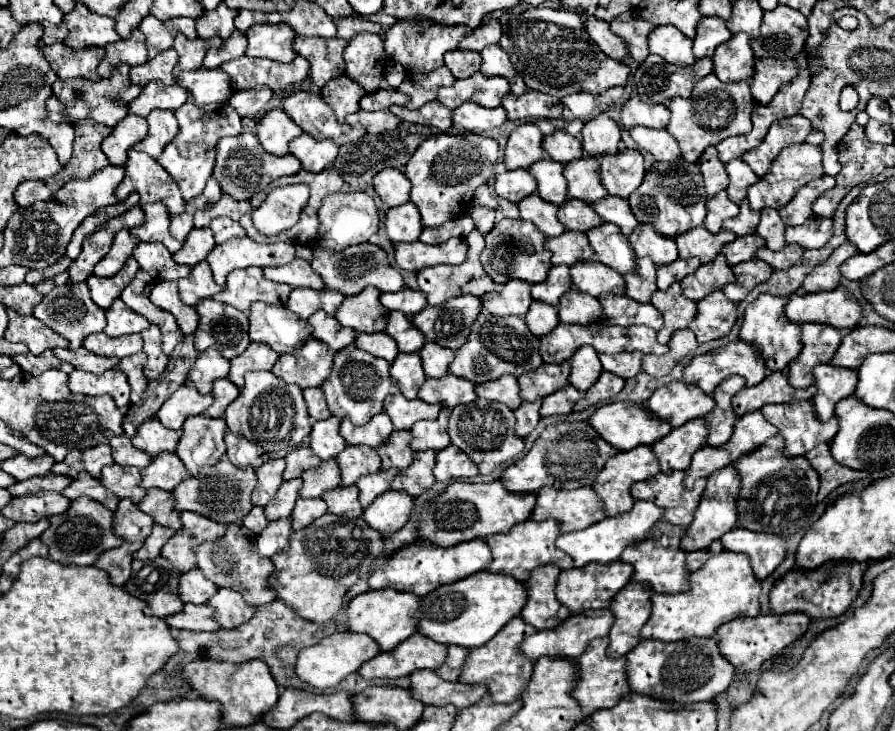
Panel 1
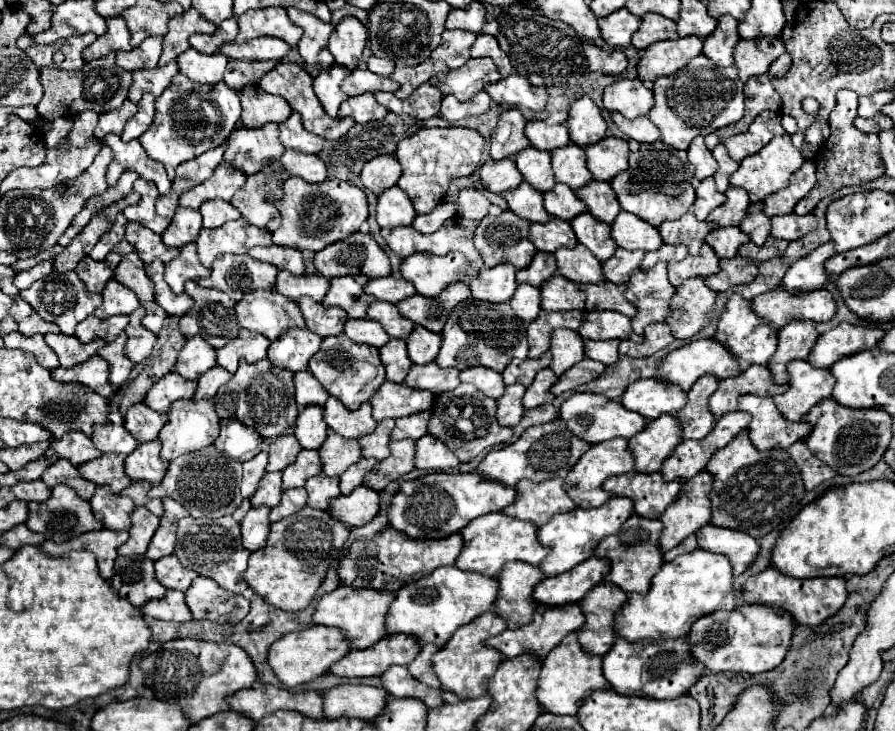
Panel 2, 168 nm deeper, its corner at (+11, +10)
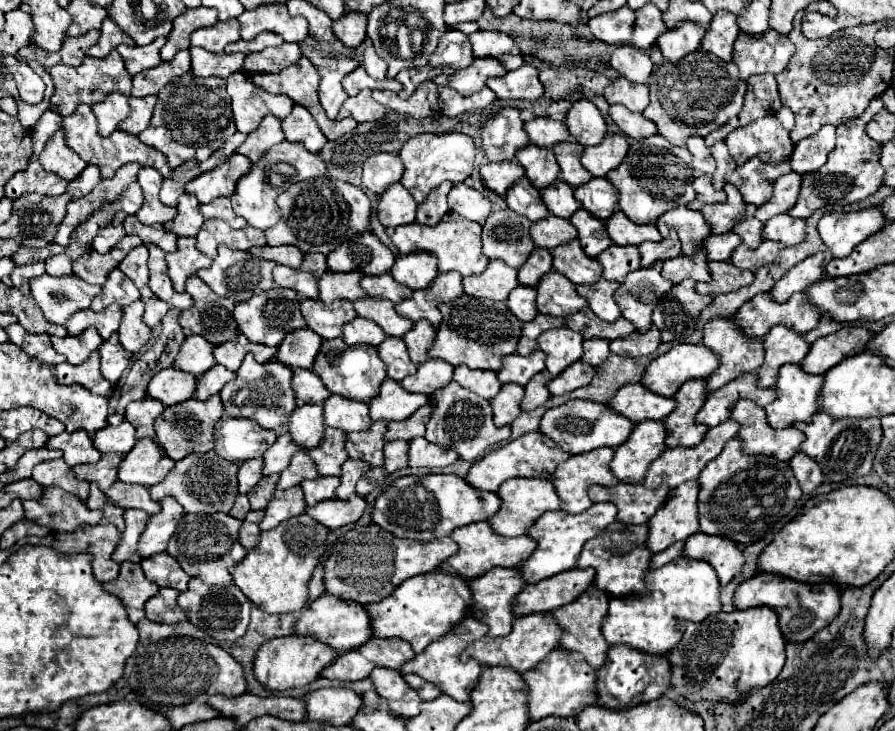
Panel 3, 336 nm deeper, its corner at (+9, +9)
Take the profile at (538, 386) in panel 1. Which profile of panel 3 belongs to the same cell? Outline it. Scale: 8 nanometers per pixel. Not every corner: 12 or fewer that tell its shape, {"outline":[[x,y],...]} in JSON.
{"outline":[[543,352],[509,354],[497,372],[501,384],[525,386],[545,370]]}

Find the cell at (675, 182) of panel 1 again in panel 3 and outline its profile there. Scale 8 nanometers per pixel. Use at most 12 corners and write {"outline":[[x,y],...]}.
{"outline":[[629,140],[607,174],[631,222],[695,200],[691,154]]}

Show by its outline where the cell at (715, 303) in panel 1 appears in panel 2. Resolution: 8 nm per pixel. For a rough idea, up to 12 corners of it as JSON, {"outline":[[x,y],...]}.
{"outline":[[701,277],[673,297],[667,323],[691,339],[713,319],[717,293]]}

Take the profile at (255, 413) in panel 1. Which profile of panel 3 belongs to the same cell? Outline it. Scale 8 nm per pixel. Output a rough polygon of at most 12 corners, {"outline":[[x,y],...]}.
{"outline":[[247,354],[221,390],[229,416],[277,430],[297,408],[291,368]]}

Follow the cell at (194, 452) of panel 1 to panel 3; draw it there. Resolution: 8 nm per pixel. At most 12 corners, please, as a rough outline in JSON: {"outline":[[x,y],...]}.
{"outline":[[189,398],[155,420],[169,458],[213,448],[221,398]]}

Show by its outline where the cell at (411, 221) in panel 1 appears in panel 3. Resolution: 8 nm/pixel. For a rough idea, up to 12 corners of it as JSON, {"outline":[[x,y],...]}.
{"outline":[[397,182],[381,194],[377,218],[385,228],[415,222],[417,202]]}

